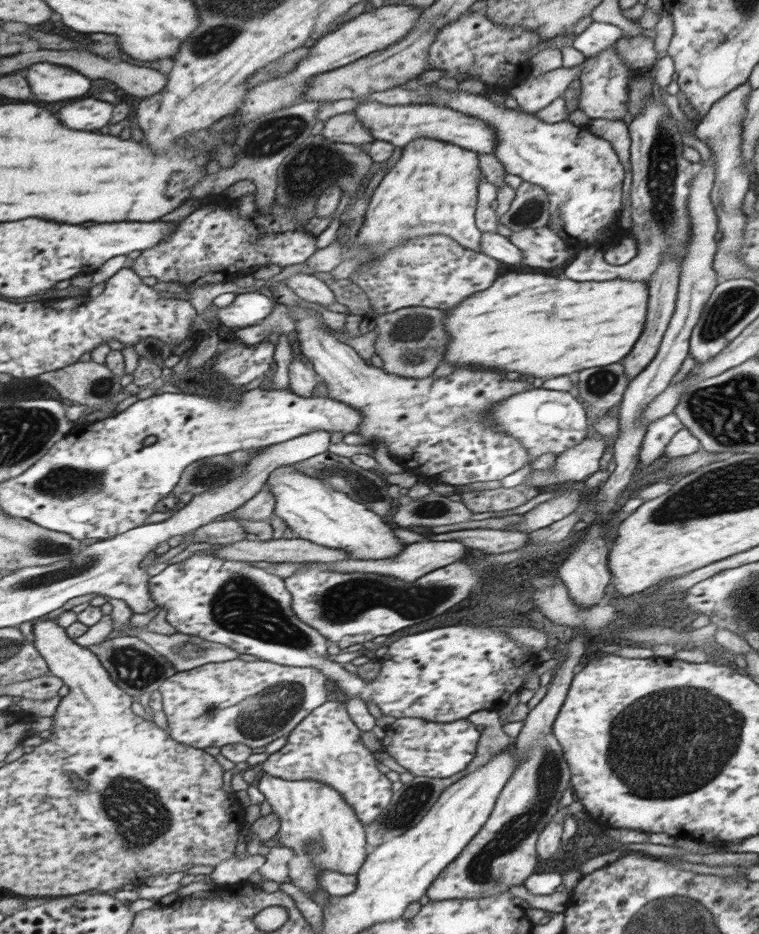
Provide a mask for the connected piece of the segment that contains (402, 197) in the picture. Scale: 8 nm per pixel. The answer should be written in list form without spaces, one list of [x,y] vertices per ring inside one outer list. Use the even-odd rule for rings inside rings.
[[[418,137],[402,149],[400,159],[390,171],[386,172],[374,191],[371,204],[368,205],[368,210],[366,210],[364,226],[358,232],[358,240],[356,240],[354,246],[350,246],[353,249],[351,258],[362,254],[368,256],[368,260],[357,266],[356,271],[360,271],[362,267],[368,267],[372,261],[380,259],[390,249],[402,245],[408,239],[433,234],[448,235],[464,248],[480,252],[482,233],[475,223],[476,207],[479,204],[478,182],[480,182],[480,176],[482,175],[480,163],[478,163],[478,153],[430,137]],[[361,244],[365,248],[358,251],[357,247]]]

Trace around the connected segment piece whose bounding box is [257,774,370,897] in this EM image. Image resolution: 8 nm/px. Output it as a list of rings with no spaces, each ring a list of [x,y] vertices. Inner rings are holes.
[[[264,774],[257,786],[280,820],[280,829],[276,834],[280,840],[278,844],[296,854],[296,858],[288,863],[289,880],[294,886],[311,897],[322,888],[319,877],[323,871],[358,874],[370,850],[365,828],[354,809],[336,790],[316,780],[282,780],[270,774]],[[312,842],[324,849],[316,855],[308,855],[308,846],[312,846]]]

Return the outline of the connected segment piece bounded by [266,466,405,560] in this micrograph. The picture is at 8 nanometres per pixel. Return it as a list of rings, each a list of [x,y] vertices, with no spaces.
[[[293,466],[275,469],[266,482],[268,491],[274,493],[274,516],[284,520],[299,538],[313,544],[348,552],[358,560],[384,560],[394,558],[404,551],[405,544],[396,537],[387,520],[352,500],[344,492],[334,490],[328,483],[296,473]]]

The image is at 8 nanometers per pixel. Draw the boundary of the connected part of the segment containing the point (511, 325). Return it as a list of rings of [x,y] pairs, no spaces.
[[[506,273],[486,290],[472,294],[450,310],[444,310],[444,328],[452,334],[444,362],[452,363],[455,368],[478,366],[502,372],[516,370],[520,374],[548,379],[550,376],[564,376],[586,368],[621,362],[646,326],[648,292],[648,286],[642,280],[614,278],[606,282],[578,282],[541,273]]]

